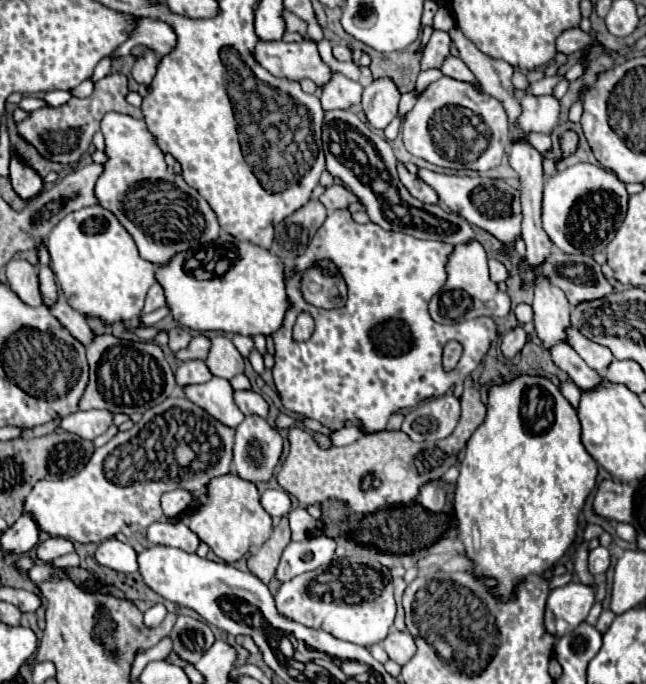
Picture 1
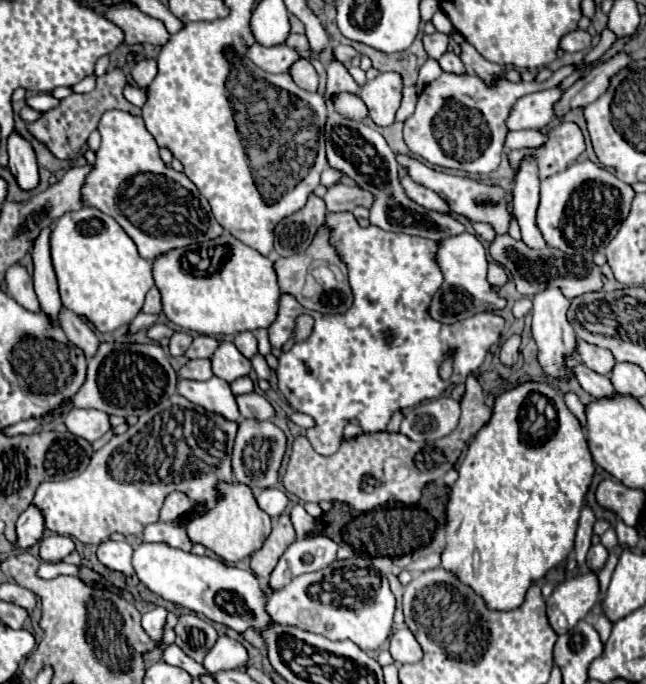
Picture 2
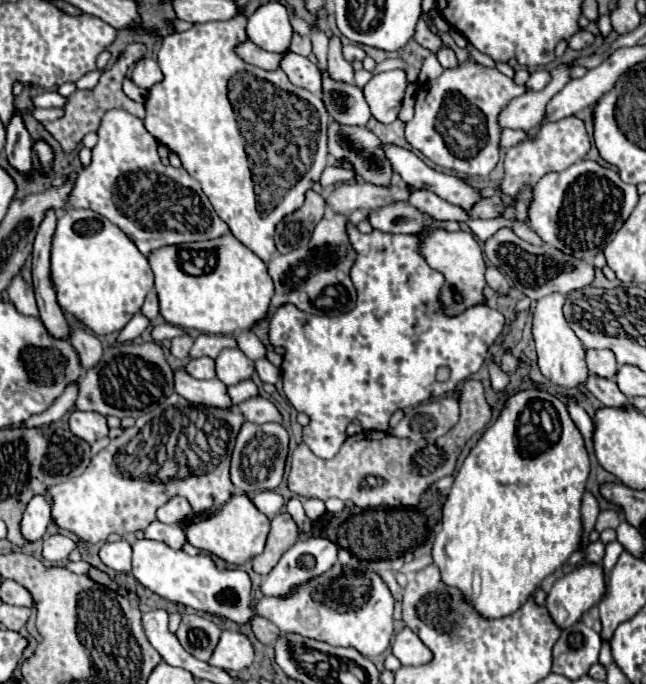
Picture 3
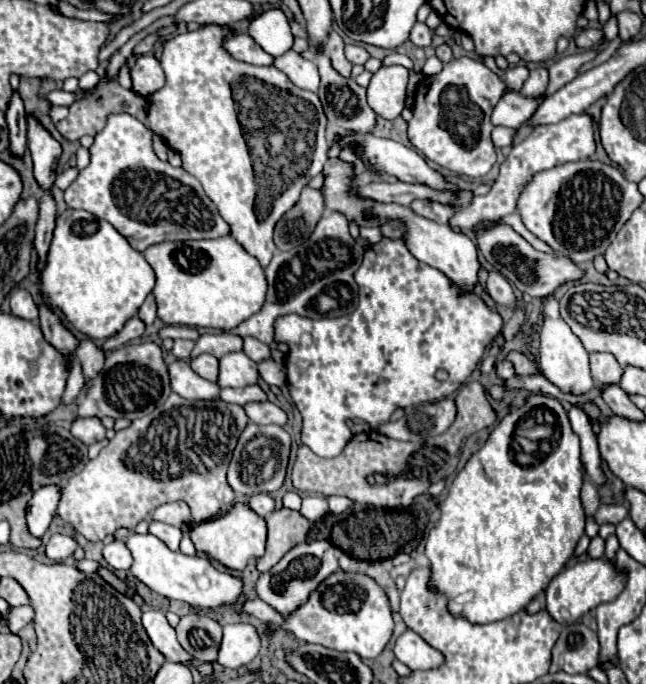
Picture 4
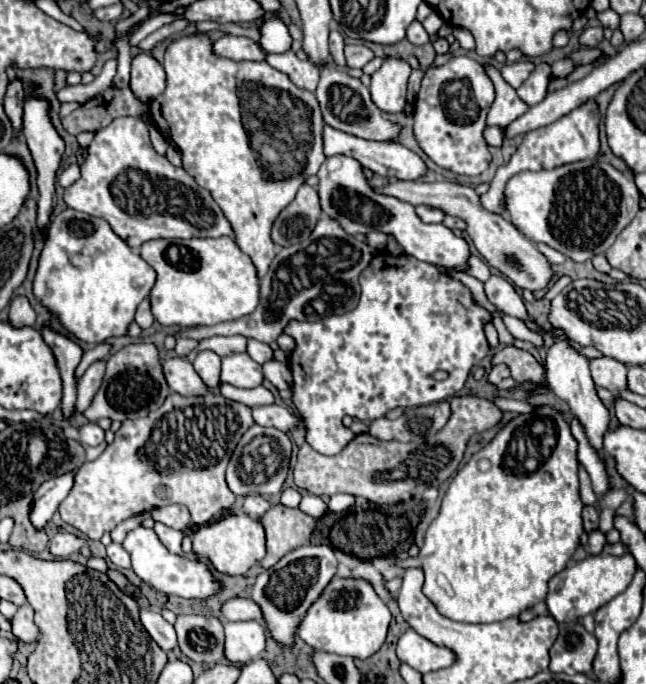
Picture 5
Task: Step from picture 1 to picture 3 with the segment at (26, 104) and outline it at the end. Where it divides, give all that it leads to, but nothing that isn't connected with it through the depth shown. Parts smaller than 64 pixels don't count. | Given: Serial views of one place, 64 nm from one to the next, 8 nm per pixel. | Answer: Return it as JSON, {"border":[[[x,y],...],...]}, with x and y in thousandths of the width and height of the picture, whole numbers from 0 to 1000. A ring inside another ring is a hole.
{"border":[[[71,132],[68,137],[62,137],[62,140],[53,140],[53,152],[59,155],[59,158],[96,158],[99,152],[102,152],[102,146],[105,143],[99,143],[99,140],[93,140],[87,132]]]}

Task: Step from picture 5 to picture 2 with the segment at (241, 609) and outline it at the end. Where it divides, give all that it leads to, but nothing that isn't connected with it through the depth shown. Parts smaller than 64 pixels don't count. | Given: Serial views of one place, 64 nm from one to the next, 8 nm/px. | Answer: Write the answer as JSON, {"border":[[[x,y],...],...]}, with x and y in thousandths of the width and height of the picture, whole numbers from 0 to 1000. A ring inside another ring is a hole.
{"border":[[[520,819],[508,830],[495,836],[483,836],[477,842],[461,842],[446,857],[440,857],[433,865],[421,865],[412,877],[412,898],[421,904],[421,909],[437,915],[458,915],[464,921],[498,927],[508,936],[545,936],[554,947],[563,953],[582,953],[588,950],[598,936],[607,927],[607,901],[610,901],[610,868],[604,865],[598,842],[591,842],[579,830],[554,830],[536,822]]]}

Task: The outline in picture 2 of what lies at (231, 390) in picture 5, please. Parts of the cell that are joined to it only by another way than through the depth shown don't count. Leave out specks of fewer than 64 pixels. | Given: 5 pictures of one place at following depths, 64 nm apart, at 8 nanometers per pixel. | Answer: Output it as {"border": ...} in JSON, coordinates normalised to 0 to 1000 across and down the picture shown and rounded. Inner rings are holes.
{"border":[[[375,550],[372,556],[359,558],[356,567],[359,567],[359,576],[362,576],[362,579],[375,579],[375,576],[390,573],[390,570],[393,570],[393,561],[390,561],[390,556],[387,556],[384,550]]]}

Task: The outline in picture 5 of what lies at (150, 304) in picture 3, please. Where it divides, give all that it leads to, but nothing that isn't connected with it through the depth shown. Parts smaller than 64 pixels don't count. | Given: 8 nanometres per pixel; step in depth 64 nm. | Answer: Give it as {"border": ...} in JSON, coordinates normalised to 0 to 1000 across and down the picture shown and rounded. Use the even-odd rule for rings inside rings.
{"border":[[[226,436],[226,439],[217,442],[217,447],[214,447],[214,453],[211,453],[211,474],[223,482],[223,480],[232,480],[235,471],[238,471],[238,462],[235,462],[235,456],[232,456],[232,442],[229,442],[229,436]]]}

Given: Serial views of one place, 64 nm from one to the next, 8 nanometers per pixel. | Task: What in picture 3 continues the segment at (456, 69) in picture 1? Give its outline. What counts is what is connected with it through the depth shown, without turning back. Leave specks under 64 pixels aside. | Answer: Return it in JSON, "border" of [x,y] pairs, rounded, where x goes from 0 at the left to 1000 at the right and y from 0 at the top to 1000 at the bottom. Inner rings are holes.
{"border":[[[684,67],[684,70],[675,76],[675,85],[678,85],[678,91],[681,91],[687,99],[703,99],[703,96],[709,94],[703,76],[700,76],[697,70],[690,70],[690,67]]]}

